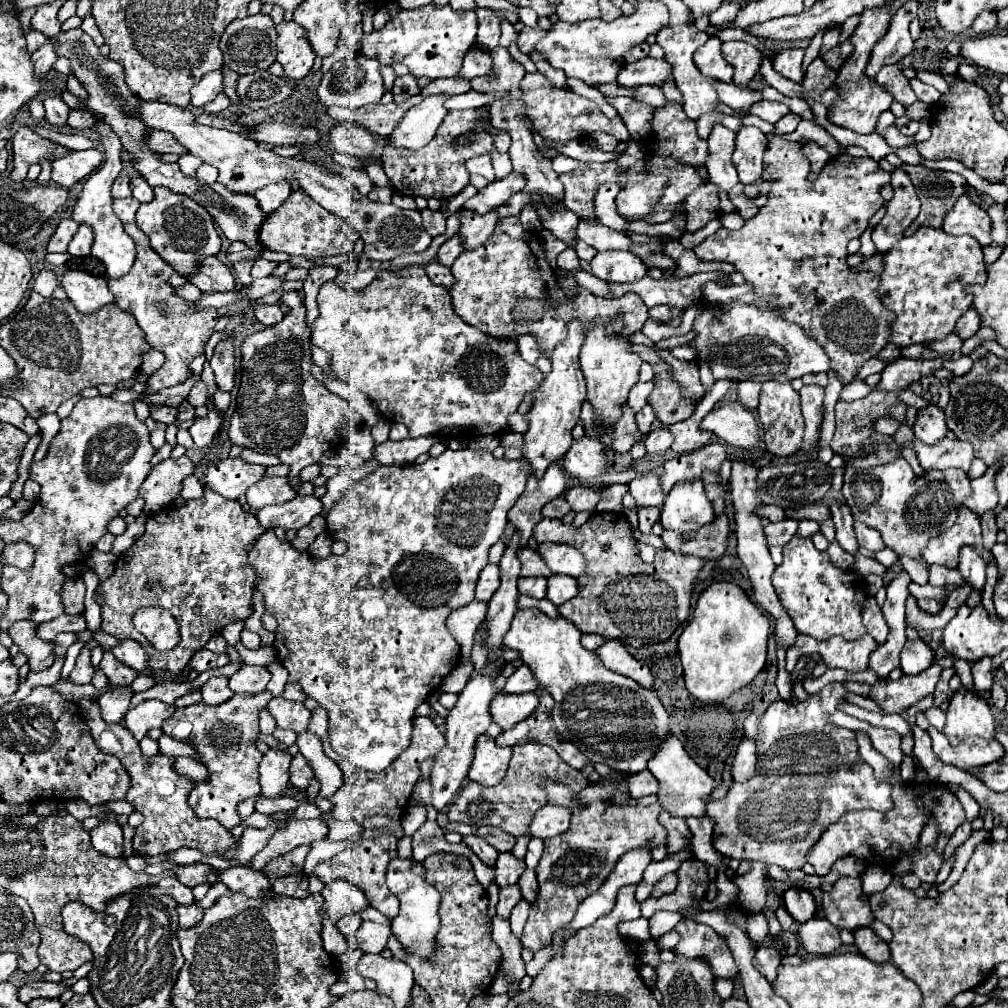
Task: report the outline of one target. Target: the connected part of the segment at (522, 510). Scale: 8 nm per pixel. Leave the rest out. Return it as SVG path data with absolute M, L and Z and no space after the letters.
M558 462L550 464L544 478L540 478L540 480L534 476L528 478L524 494L520 494L520 498L516 500L516 504L508 512L510 524L520 532L520 538L522 538L520 548L528 546L528 540L532 536L534 526L542 520L540 508L546 502L562 496L564 490L566 490L566 476L564 476L564 470L560 468Z

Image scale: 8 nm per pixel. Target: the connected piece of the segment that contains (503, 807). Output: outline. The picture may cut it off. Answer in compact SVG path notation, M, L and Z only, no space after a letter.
M528 742L522 746L512 748L512 758L508 766L508 774L504 780L494 788L484 788L476 782L468 782L462 792L456 796L456 800L450 804L448 820L450 822L464 822L474 826L498 826L516 838L526 834L528 822L532 822L534 814L548 802L548 794L540 788L540 782L544 778L556 778L556 782L562 782L570 786L572 790L582 790L588 786L588 780L582 778L582 774L574 768L570 768L550 746Z

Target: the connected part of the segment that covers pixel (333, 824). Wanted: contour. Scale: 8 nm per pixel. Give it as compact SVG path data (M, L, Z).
M322 812L322 820L328 824L330 832L328 832L328 838L330 840L348 840L350 836L354 836L356 832L362 832L360 824L354 824L354 822L340 822L336 818L332 818L330 812Z

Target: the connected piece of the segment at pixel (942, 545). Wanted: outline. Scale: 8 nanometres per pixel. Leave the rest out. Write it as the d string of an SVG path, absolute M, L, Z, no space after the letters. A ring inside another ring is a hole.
M962 506L958 510L958 518L952 528L944 530L940 536L934 536L926 548L922 550L922 556L928 564L942 564L946 568L958 566L958 552L962 546L972 546L978 550L978 554L984 558L986 564L994 562L992 552L984 550L982 546L982 532L980 532L980 518Z

